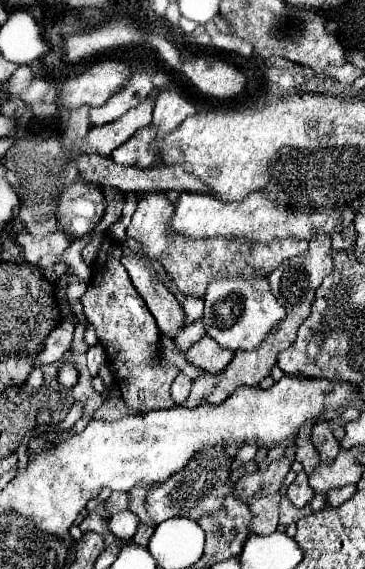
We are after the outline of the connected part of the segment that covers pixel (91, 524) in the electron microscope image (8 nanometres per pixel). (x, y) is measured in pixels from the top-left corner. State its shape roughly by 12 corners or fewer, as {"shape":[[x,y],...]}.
{"shape":[[100,503],[80,523],[80,529],[104,535],[106,545],[112,545],[112,535],[106,531],[106,511]]}

